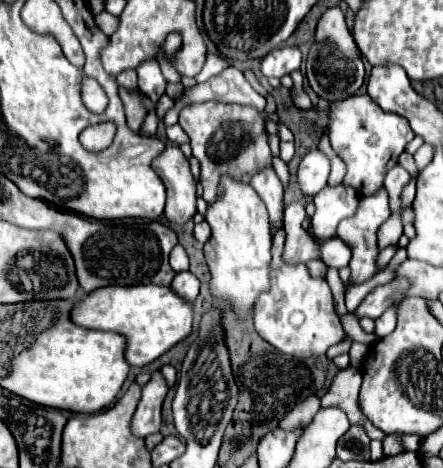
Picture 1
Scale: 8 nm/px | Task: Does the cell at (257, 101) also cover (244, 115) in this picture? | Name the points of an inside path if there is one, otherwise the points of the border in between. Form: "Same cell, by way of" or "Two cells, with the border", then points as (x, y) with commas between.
Two cells, with the border (178, 122), (178, 115), (183, 108), (210, 101), (252, 106), (263, 114)

